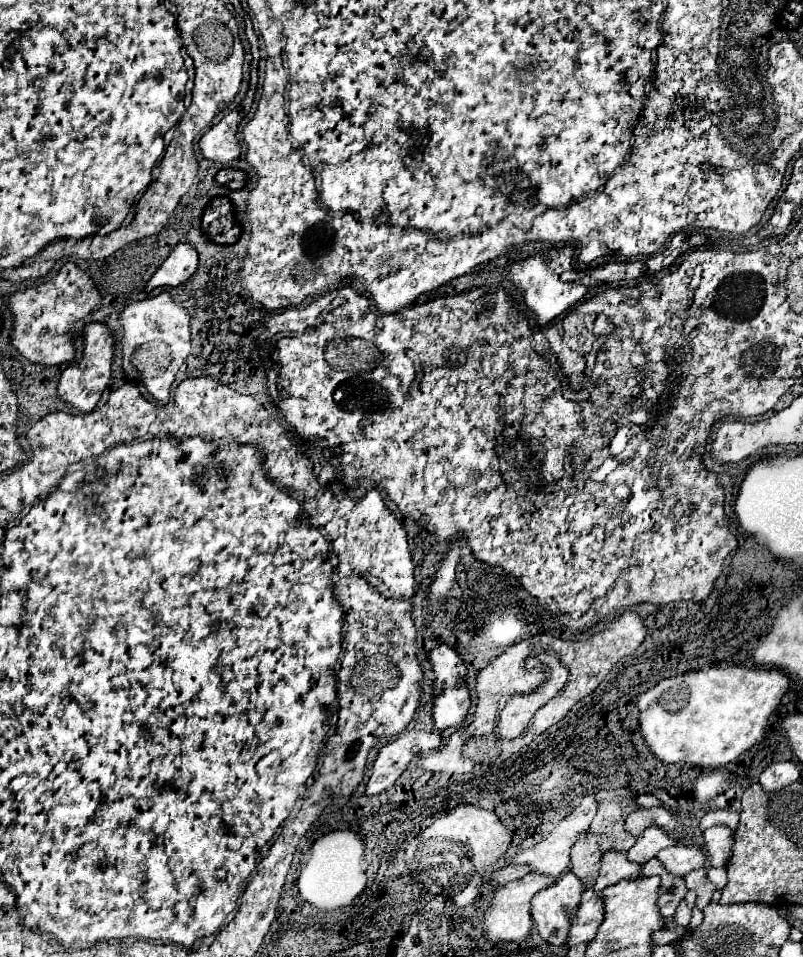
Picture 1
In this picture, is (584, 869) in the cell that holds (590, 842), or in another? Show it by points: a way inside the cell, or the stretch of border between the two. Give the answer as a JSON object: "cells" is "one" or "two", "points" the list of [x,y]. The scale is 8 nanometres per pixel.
{"cells":"one","points":[[580,855]]}

